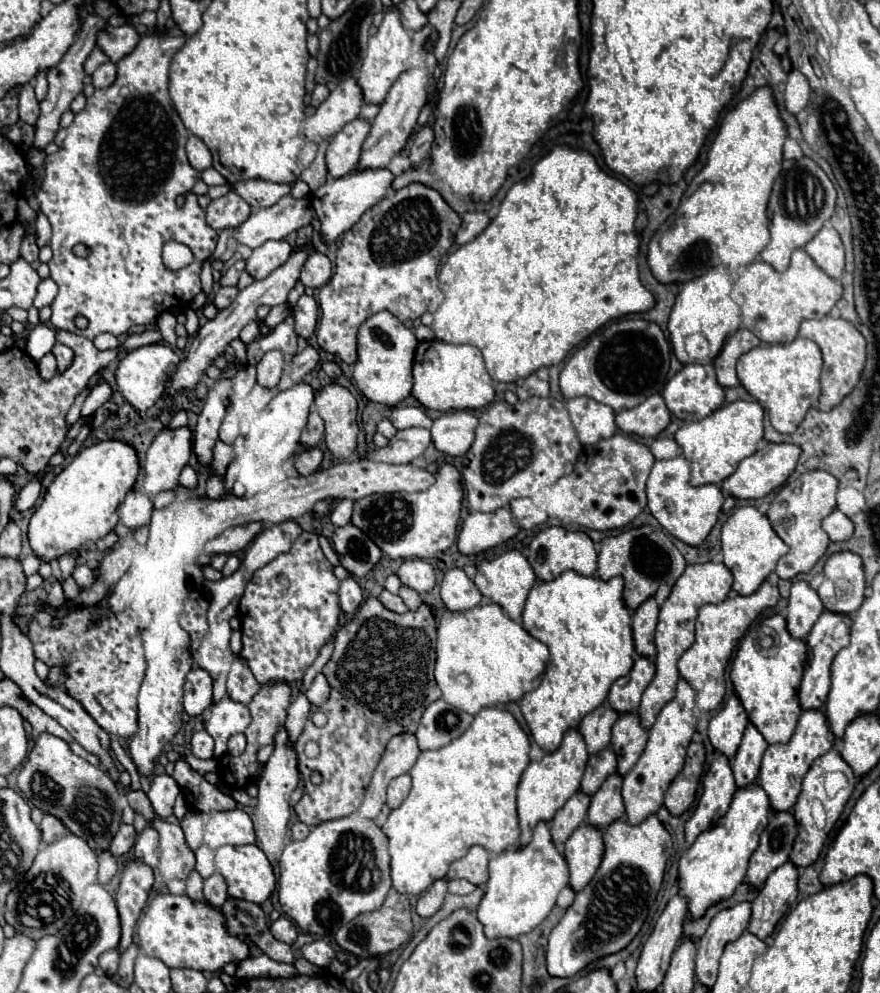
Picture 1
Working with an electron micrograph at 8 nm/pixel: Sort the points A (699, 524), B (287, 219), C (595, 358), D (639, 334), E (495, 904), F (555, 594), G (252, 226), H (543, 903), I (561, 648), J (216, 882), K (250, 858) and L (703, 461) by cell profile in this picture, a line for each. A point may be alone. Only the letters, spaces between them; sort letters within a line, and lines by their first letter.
A
B G
C D
E H
F I
J
K
L

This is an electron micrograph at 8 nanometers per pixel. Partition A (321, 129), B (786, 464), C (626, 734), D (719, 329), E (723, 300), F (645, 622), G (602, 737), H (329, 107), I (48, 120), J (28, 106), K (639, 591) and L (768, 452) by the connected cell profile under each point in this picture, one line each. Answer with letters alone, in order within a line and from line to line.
A H
B L
C
D E
F
G
I
J
K

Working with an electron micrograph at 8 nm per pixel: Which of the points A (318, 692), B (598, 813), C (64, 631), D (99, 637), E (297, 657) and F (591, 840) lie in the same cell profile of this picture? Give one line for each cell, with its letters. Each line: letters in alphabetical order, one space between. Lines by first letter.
A
B
C D
E
F

